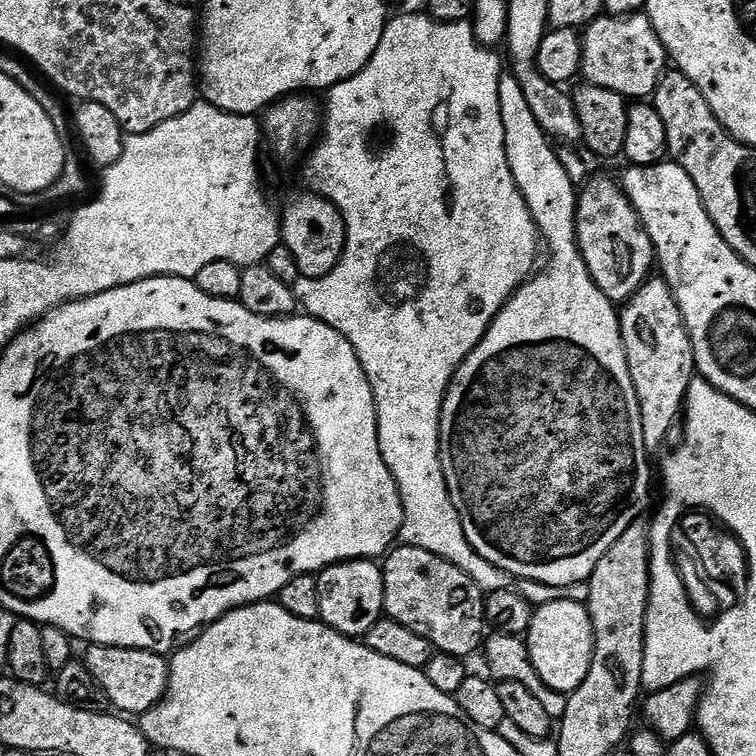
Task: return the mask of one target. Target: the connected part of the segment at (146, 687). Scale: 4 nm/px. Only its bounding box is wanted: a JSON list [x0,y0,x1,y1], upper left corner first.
[86,642,170,714]

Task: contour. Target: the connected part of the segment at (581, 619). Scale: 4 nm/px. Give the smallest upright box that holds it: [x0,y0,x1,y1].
[526,600,596,694]

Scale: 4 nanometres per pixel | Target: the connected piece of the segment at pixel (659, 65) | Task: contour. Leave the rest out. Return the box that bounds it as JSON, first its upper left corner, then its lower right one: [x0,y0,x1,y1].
[580,14,669,98]

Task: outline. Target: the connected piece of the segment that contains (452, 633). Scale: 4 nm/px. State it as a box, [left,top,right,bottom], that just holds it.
[382,544,486,658]

